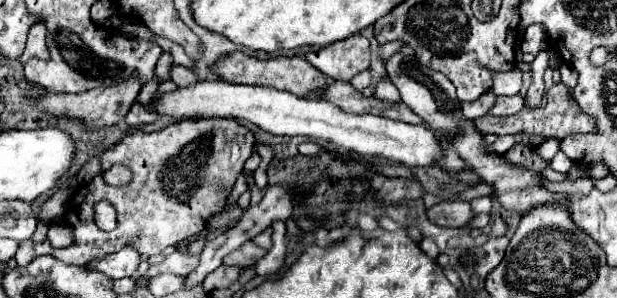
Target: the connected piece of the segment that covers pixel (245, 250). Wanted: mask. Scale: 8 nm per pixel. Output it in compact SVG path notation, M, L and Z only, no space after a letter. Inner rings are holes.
M247 241L247 243L243 243L237 251L229 253L229 255L223 259L223 263L225 263L225 265L241 265L241 267L249 267L249 265L255 265L255 261L261 259L263 255L265 255L263 249L259 249L253 241Z

